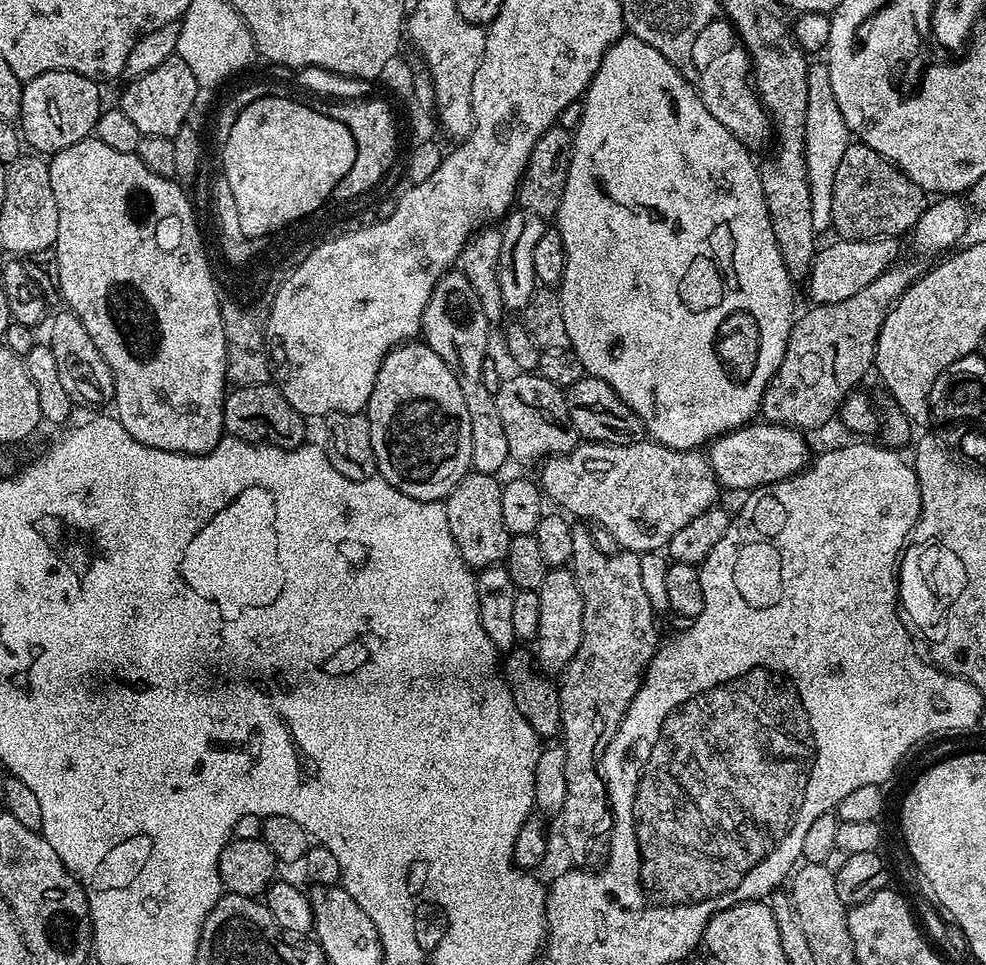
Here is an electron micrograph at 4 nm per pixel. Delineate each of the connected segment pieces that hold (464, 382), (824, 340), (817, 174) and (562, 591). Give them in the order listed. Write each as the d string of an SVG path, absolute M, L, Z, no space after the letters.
M453 270L447 272L437 283L430 296L430 302L424 311L422 325L422 340L428 347L450 366L455 380L458 381L458 390L462 390L462 398L466 398L466 414L470 414L470 458L472 459L471 471L481 472L487 476L496 476L504 468L504 463L509 463L510 446L506 443L506 430L502 426L502 418L498 414L496 397L486 390L482 378L483 360L489 355L488 328L490 321L482 314L482 304L478 302L478 294L474 294L474 286L464 277L463 272Z
M900 262L887 268L877 280L870 282L870 286L866 286L866 290L858 290L858 294L846 298L846 302L817 304L809 307L809 312L801 320L799 317L792 325L792 333L786 342L782 362L768 383L768 389L764 391L759 415L769 424L787 424L790 428L801 430L820 428L831 416L835 417L841 403L857 391L856 383L867 372L873 371L882 322L888 317L888 311L892 305L902 298L902 294L920 275L922 275L922 268L918 265Z
M813 63L806 78L806 122L804 123L804 161L808 185L812 195L812 217L817 233L829 231L832 222L832 195L834 194L834 174L838 171L838 162L846 154L850 143L850 133L834 102L834 86L830 86L830 70L827 63Z
M571 567L549 568L538 592L538 611L538 634L534 641L535 663L545 674L563 673L564 667L578 650L578 642L582 642L584 617L584 596L578 590L578 582Z

